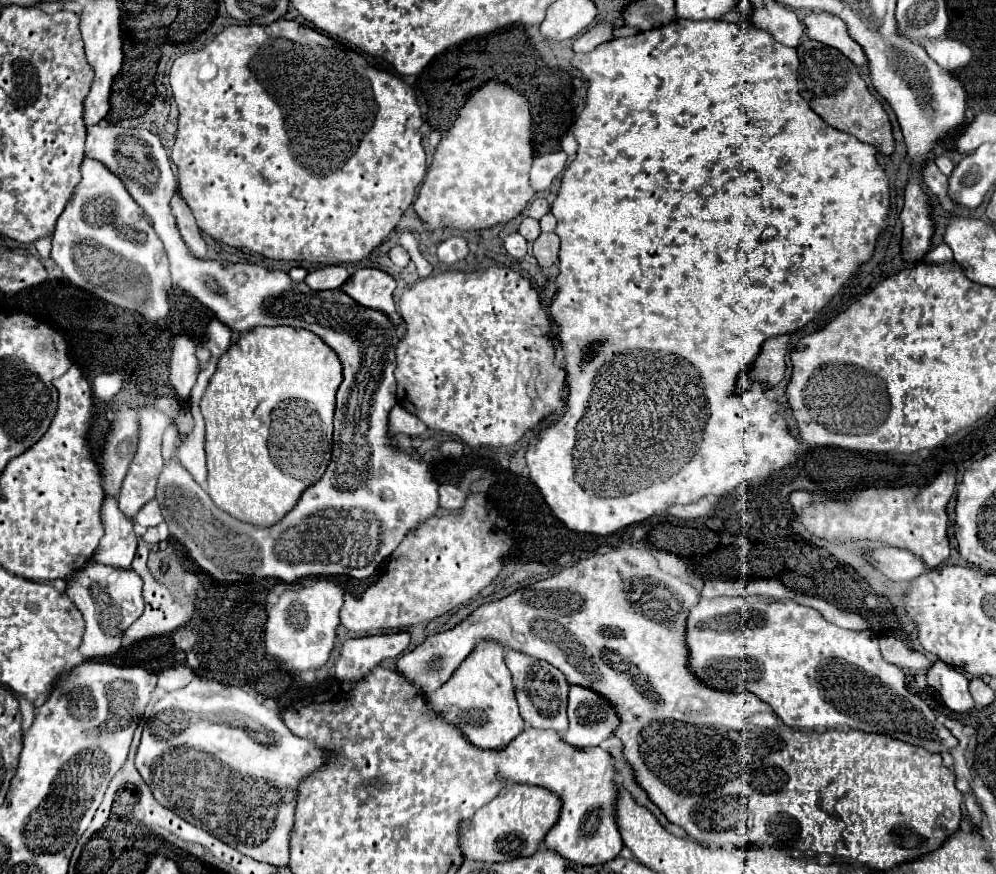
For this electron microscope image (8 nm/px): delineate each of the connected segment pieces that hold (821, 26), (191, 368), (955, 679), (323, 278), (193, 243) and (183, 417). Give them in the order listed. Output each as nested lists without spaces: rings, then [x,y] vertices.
[[[827,12],[811,14],[805,18],[805,26],[807,26],[809,38],[841,50],[855,66],[867,64],[867,56],[863,54],[863,48],[847,34],[845,22],[839,22],[837,16]]]
[[[177,336],[171,348],[171,386],[177,400],[183,400],[191,394],[191,388],[197,382],[199,362],[195,358],[195,342],[189,336]]]
[[[933,662],[927,670],[927,684],[935,688],[953,712],[969,712],[975,702],[967,690],[967,676],[945,662]]]
[[[323,266],[323,268],[313,268],[305,282],[311,290],[335,290],[341,288],[343,282],[349,278],[349,272],[345,266]]]
[[[177,192],[171,200],[171,208],[173,208],[173,214],[177,218],[177,226],[179,226],[179,232],[183,236],[183,240],[187,242],[187,246],[191,248],[191,252],[199,258],[205,258],[207,254],[207,244],[203,240],[203,234],[195,222],[195,216],[191,214],[191,208],[187,206],[187,202],[183,202],[181,194]]]
[[[182,409],[176,418],[176,424],[178,426],[179,432],[182,435],[186,435],[191,432],[194,427],[194,421],[191,412],[189,410]]]

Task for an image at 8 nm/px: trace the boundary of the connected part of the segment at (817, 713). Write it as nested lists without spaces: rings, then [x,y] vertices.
[[[719,596],[701,598],[689,610],[685,644],[689,652],[689,670],[713,690],[731,690],[747,686],[759,700],[767,702],[775,714],[791,728],[837,728],[849,726],[853,730],[877,732],[895,740],[921,746],[927,752],[951,752],[959,740],[937,722],[933,710],[907,686],[903,670],[883,660],[879,652],[879,638],[873,632],[843,630],[827,622],[815,608],[797,604],[793,600],[773,600],[765,596]]]

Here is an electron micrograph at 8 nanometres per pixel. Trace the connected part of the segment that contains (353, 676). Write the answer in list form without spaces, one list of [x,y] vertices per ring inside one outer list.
[[[395,632],[347,640],[335,664],[335,678],[339,682],[363,680],[379,662],[399,656],[407,648],[409,636],[409,632]]]

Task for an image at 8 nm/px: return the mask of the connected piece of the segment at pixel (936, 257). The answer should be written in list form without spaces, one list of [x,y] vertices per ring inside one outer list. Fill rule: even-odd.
[[[943,242],[930,250],[924,260],[927,263],[941,264],[953,260],[953,253],[951,249]]]

